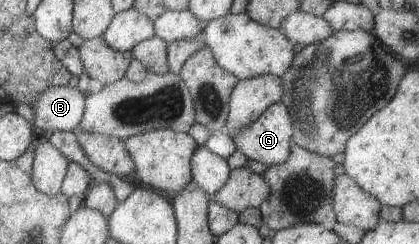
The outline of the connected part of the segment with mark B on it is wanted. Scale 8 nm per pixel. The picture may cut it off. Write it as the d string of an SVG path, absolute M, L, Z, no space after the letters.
M51 86L38 93L29 106L38 130L72 131L81 122L85 97L76 87Z

